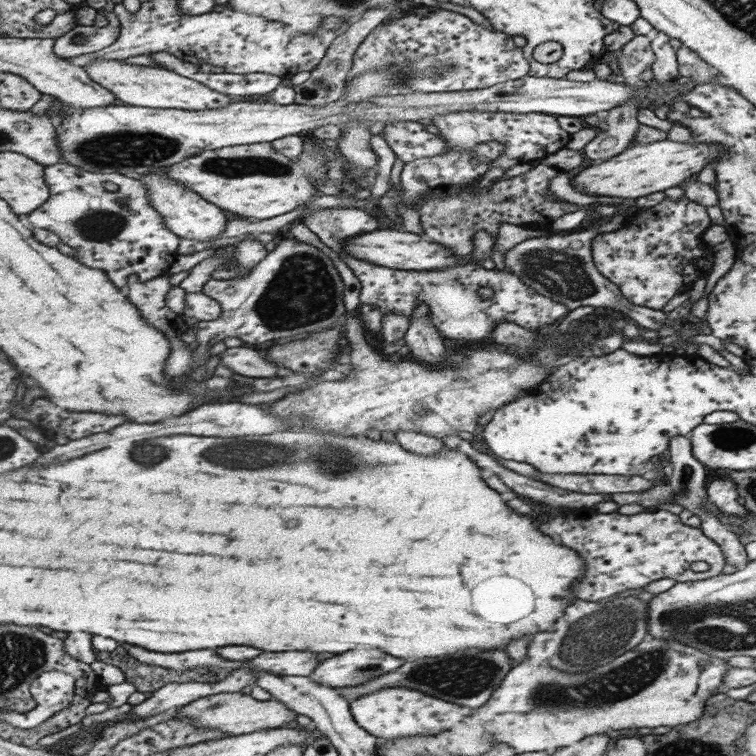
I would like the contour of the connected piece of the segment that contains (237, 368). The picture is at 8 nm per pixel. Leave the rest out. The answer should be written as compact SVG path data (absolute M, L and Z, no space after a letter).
M252 346L229 348L219 354L220 363L227 366L237 374L253 378L273 378L282 375L284 370L279 370L275 362L271 362L267 355L263 356Z

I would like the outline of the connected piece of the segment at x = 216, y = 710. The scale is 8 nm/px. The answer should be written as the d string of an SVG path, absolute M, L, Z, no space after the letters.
M222 692L221 694L201 698L181 707L179 714L176 714L174 718L194 720L199 727L223 731L225 736L234 737L248 735L265 729L278 729L291 721L295 721L297 712L275 698L271 700L257 700L256 697L250 694Z

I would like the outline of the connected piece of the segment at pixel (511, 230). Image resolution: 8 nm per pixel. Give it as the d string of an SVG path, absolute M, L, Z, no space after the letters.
M509 222L501 224L491 253L491 260L494 263L493 268L499 271L505 268L504 255L507 250L511 250L527 239L546 236L548 236L548 232L544 230L520 227L516 224L509 224Z

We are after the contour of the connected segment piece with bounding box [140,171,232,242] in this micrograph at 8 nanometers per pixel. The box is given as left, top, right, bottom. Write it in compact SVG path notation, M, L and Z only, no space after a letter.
M165 171L143 175L140 178L149 184L149 200L153 202L153 208L157 208L167 221L168 227L177 233L181 239L199 240L200 242L212 242L217 234L221 234L231 219L222 208L216 204L205 200L205 197L193 191L189 185L179 183L175 179L168 177Z

